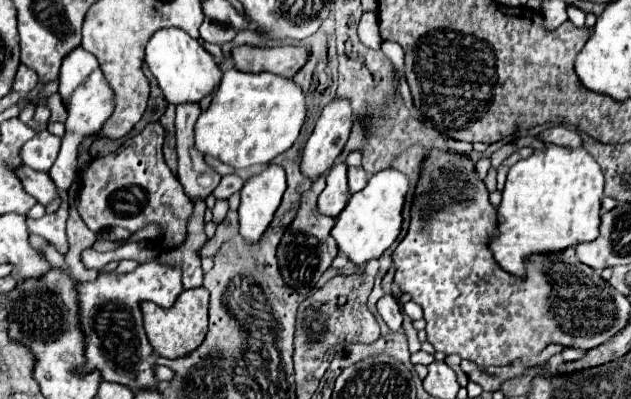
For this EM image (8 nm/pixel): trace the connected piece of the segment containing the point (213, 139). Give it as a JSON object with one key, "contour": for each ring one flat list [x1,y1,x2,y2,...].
{"contour":[[230,69,224,73,214,101,206,111,202,111,196,123,196,149,200,153,220,159,226,165,232,165,238,171,250,165,266,165,276,155,284,153,294,145,304,125,304,119,306,119,306,101,302,89,292,79,278,77,274,73,242,73,238,69]]}

